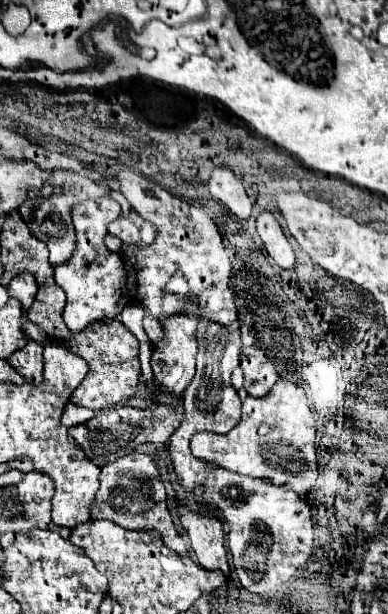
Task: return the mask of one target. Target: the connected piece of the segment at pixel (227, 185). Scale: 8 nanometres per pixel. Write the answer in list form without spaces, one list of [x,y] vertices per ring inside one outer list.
[[[216,168],[208,180],[208,188],[212,192],[212,198],[228,206],[232,214],[236,214],[242,220],[250,218],[252,202],[242,182],[228,168]]]

